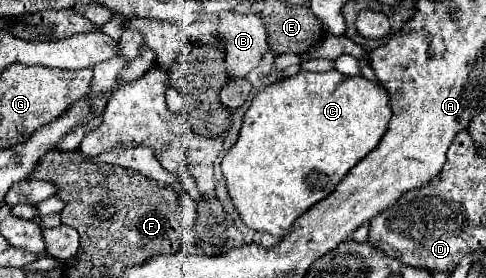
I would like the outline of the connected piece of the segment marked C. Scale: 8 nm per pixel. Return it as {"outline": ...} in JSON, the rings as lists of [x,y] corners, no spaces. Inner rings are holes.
{"outline":[[[335,69],[327,73],[299,71],[295,77],[263,87],[243,115],[235,145],[231,145],[221,161],[227,191],[241,221],[253,231],[267,231],[283,237],[301,213],[325,199],[349,169],[377,147],[387,131],[389,119],[389,93],[383,87],[363,77],[345,77]]]}

